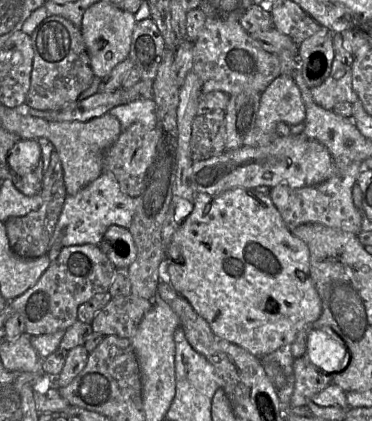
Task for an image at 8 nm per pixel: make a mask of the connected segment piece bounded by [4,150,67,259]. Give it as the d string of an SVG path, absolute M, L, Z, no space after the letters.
M55 150L51 154L49 166L43 174L40 195L43 201L39 209L22 217L10 217L4 222L12 251L25 259L38 258L48 253L50 242L67 196L62 163Z

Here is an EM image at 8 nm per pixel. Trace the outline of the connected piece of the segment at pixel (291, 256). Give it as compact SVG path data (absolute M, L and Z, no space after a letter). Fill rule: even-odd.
M238 187L218 195L195 193L194 209L173 234L167 248L170 284L191 304L219 338L256 357L289 346L298 333L319 319L322 304L310 275L307 245L292 235L268 196ZM182 257L182 263L174 261Z

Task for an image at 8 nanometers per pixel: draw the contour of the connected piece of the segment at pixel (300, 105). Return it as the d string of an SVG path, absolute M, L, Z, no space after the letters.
M281 75L261 94L256 126L275 138L279 122L293 126L303 123L305 117L306 109L299 87L293 78Z

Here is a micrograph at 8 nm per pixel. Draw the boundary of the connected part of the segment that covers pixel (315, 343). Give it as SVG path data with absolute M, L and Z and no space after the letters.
M314 329L309 332L307 355L313 364L321 369L322 364L333 356L340 358L337 365L341 365L347 356L344 345L340 342L339 338L320 329Z

